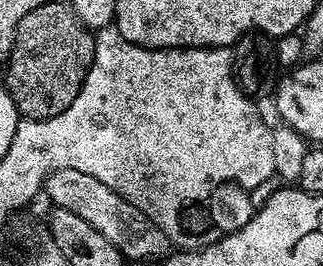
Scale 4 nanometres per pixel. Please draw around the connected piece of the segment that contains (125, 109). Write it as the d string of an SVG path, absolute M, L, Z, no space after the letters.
M116 25L105 26L95 34L95 56L75 100L65 110L65 154L69 158L97 158L97 170L109 170L113 178L107 185L119 192L128 202L135 204L153 221L171 240L177 240L185 234L185 226L181 223L181 209L185 202L197 202L208 199L209 193L219 188L224 182L235 182L246 188L261 186L269 177L276 175L273 130L261 119L252 97L242 92L237 85L233 50L227 46L190 46L179 50L150 50L147 46L136 46L127 41L117 30Z

